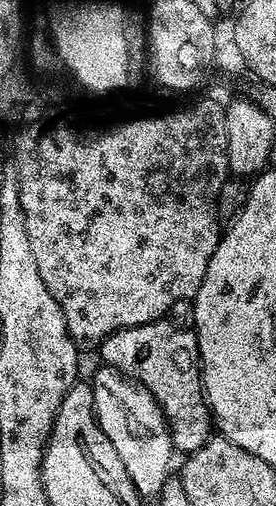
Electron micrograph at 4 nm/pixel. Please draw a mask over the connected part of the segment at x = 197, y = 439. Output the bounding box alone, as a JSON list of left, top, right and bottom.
[97,321,213,453]

